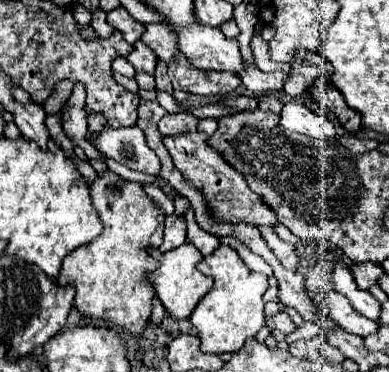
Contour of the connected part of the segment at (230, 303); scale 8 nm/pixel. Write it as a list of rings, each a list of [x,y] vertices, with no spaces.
[[[229,246],[217,248],[211,256],[205,256],[199,262],[199,270],[205,276],[213,278],[213,288],[191,314],[191,324],[197,328],[197,336],[201,340],[201,350],[205,354],[225,354],[237,352],[245,346],[247,338],[255,338],[255,334],[265,326],[263,316],[263,292],[267,290],[267,276],[257,274],[245,266],[245,262],[237,256],[237,252]]]

